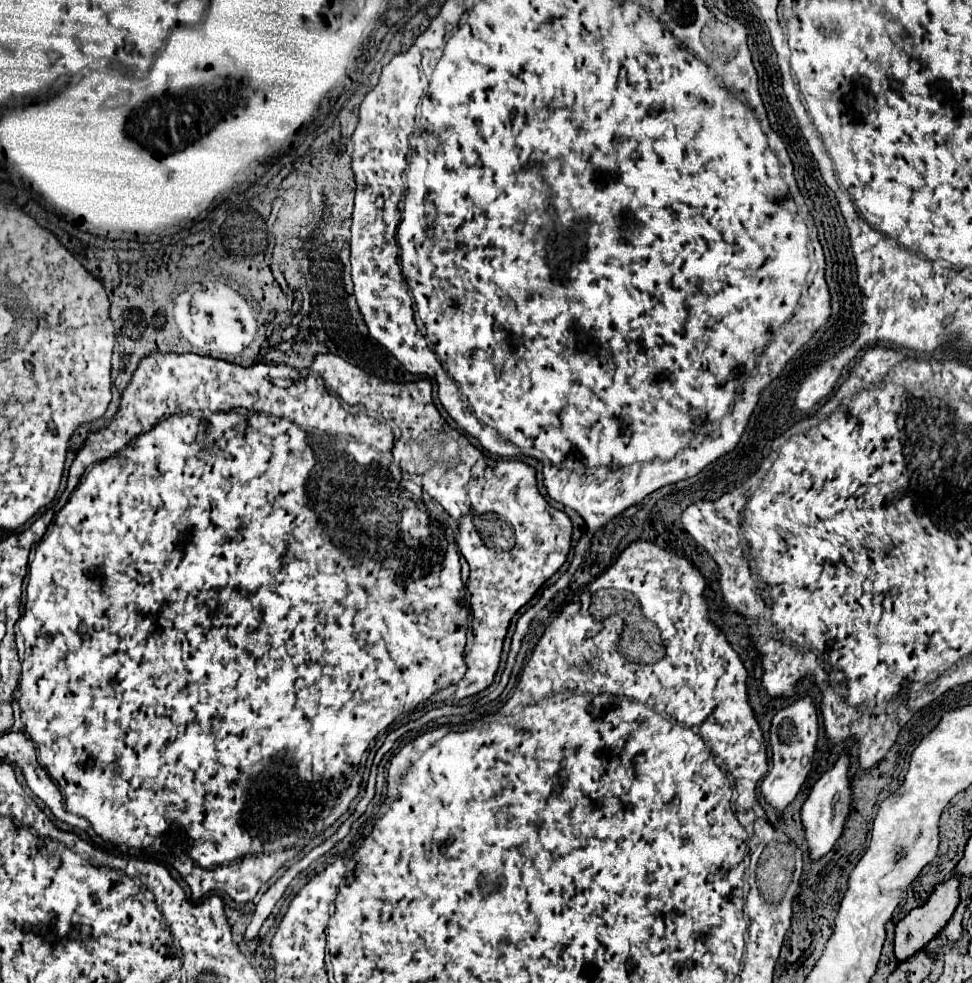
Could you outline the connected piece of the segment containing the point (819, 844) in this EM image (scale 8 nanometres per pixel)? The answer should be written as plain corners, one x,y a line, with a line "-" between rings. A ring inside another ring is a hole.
843,751
839,755
837,763
827,773
823,773
821,779
811,787
811,793
809,793
807,801
803,803
801,821
805,825
805,835
807,835
807,843
809,843
809,849
811,849
811,859
819,859
827,851
831,851
831,847
835,845
835,841
843,833
845,821
847,821
849,811
851,811
851,803
853,803
851,777
849,777
851,761
849,759
851,759
849,751

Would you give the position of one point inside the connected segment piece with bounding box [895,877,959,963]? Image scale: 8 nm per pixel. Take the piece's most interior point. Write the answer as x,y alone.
914,931

